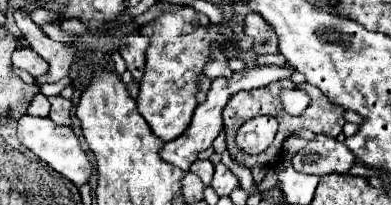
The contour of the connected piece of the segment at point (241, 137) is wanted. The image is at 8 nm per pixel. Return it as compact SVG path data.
M256 116L244 122L236 132L236 148L244 154L260 154L272 144L278 121L270 116Z

